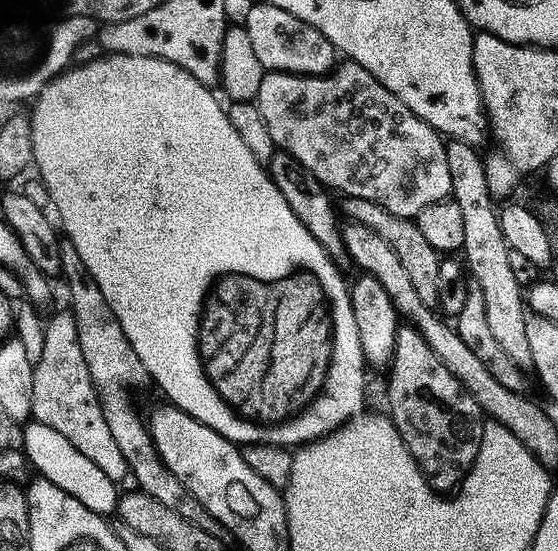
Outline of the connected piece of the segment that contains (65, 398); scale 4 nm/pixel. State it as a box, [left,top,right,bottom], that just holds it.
[16,304,130,484]

